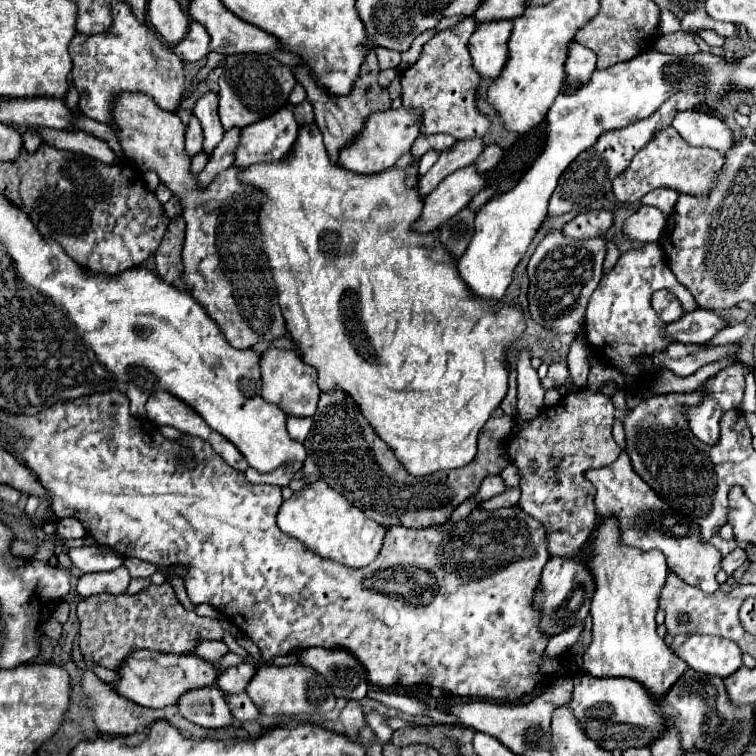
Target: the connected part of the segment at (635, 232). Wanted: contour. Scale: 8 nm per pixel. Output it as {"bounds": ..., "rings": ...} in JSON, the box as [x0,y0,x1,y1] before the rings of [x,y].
{"bounds":[622,205,666,243],"rings":[[[642,205],[632,217],[626,219],[622,235],[628,241],[640,241],[640,243],[658,241],[664,223],[666,223],[666,215],[662,211],[658,211],[656,207]]]}

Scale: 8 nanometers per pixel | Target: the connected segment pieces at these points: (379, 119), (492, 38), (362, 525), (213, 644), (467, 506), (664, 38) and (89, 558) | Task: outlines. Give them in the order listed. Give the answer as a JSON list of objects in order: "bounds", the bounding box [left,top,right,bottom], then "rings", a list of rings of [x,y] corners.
[{"bounds":[338,107,420,175],"rings":[[[404,107],[400,109],[388,109],[388,111],[376,111],[372,113],[366,121],[362,131],[340,149],[338,155],[338,163],[354,173],[362,173],[362,175],[372,175],[372,173],[380,173],[388,167],[392,167],[400,155],[404,151],[410,151],[412,143],[416,141],[416,137],[420,135],[418,129],[418,119],[420,115],[416,115],[414,111],[408,111]]]},{"bounds":[468,21,512,79],"rings":[[[512,21],[478,23],[468,41],[474,69],[486,79],[498,79],[508,63],[508,37],[512,35]]]},{"bounds":[278,483,384,569],"rings":[[[310,483],[300,491],[294,491],[278,511],[278,527],[284,535],[298,539],[306,549],[352,569],[366,567],[380,553],[384,529],[378,523],[368,521],[358,507],[352,507],[342,495],[336,495],[326,483]]]},{"bounds":[194,641,228,663],"rings":[[[200,641],[198,647],[194,649],[194,653],[210,663],[220,663],[222,657],[228,653],[228,647],[224,645],[224,641],[210,641],[208,645],[204,645],[204,641]]]},{"bounds":[450,501,478,523],"rings":[[[464,501],[456,511],[452,511],[452,515],[450,515],[450,521],[452,523],[456,523],[456,521],[460,521],[460,519],[464,519],[474,507],[478,505],[478,501]]]},{"bounds":[656,31,700,55],"rings":[[[680,31],[680,33],[660,35],[660,39],[658,39],[658,43],[656,43],[656,51],[682,55],[682,53],[698,53],[700,47],[698,47],[696,39],[694,39],[690,33]]]},{"bounds":[68,545,122,573],"rings":[[[86,545],[80,549],[68,549],[68,557],[74,567],[82,573],[98,573],[98,571],[114,571],[122,565],[122,557],[102,545]]]}]

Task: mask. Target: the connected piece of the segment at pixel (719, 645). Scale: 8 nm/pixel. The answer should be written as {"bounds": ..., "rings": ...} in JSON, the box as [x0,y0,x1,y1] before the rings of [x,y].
{"bounds":[676,635,742,679],"rings":[[[694,635],[680,645],[676,655],[684,659],[688,667],[722,679],[726,679],[742,667],[740,647],[730,639],[722,637]]]}

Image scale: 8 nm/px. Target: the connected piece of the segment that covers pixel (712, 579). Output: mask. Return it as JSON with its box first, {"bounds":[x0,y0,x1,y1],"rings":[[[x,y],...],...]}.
{"bounds":[586,451,722,593],"rings":[[[622,451],[620,457],[606,467],[590,469],[586,477],[598,489],[596,493],[596,511],[600,517],[614,515],[622,527],[622,541],[632,547],[640,547],[642,551],[660,549],[666,555],[668,569],[674,571],[684,583],[698,587],[706,593],[714,593],[720,583],[716,581],[716,573],[722,569],[722,553],[700,539],[698,525],[686,515],[676,513],[660,497],[636,475],[630,465],[630,457]]]}

